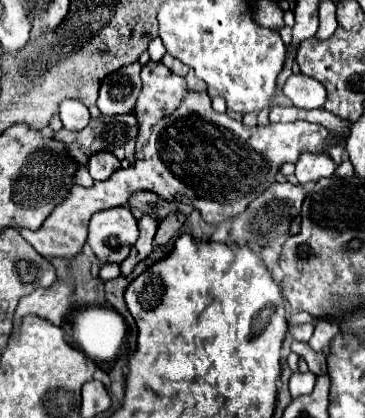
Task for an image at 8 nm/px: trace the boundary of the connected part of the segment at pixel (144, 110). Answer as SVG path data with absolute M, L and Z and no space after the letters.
M147 62L141 70L143 90L135 104L137 116L137 146L135 146L135 164L129 168L117 170L109 180L95 182L91 188L73 186L73 194L67 196L61 206L57 206L45 224L39 230L21 230L21 236L45 258L75 258L85 240L87 240L87 224L91 216L105 208L127 206L129 196L139 190L149 190L169 202L183 202L191 204L201 212L201 218L207 224L221 224L239 212L243 212L251 200L261 196L273 182L279 168L285 162L295 164L303 152L325 154L327 152L327 128L321 124L311 124L305 120L297 120L291 124L267 124L267 126L247 126L241 120L229 118L227 114L219 114L211 106L211 98L207 92L193 92L185 84L185 80L173 74L161 62Z

